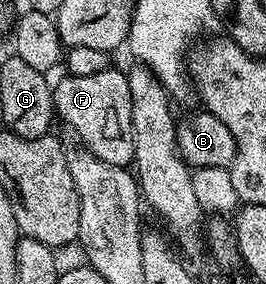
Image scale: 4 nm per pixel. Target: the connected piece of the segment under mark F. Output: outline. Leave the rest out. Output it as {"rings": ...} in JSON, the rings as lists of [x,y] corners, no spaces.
{"rings":[[[107,66],[101,73],[93,73],[90,77],[77,77],[64,74],[63,80],[53,87],[55,96],[55,114],[60,120],[64,119],[75,130],[80,144],[88,147],[101,161],[109,161],[109,165],[127,167],[133,160],[133,109],[129,97],[129,81],[121,70],[114,71],[114,66]]]}

